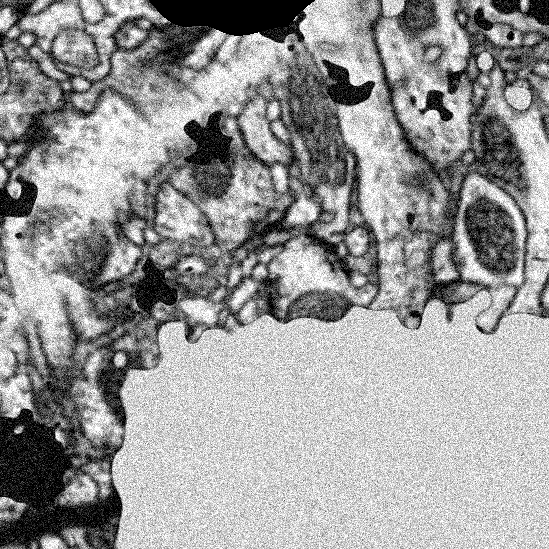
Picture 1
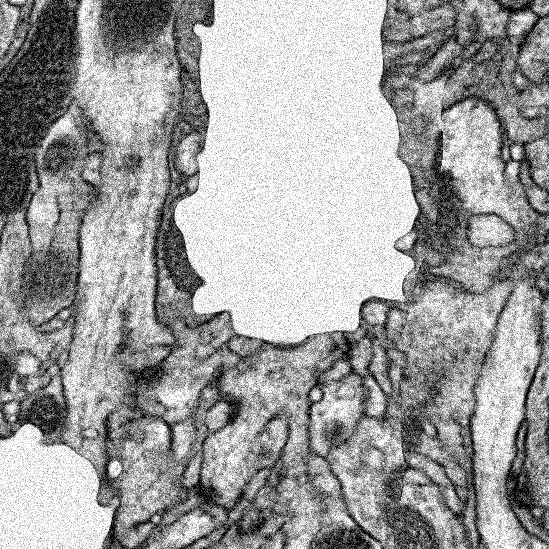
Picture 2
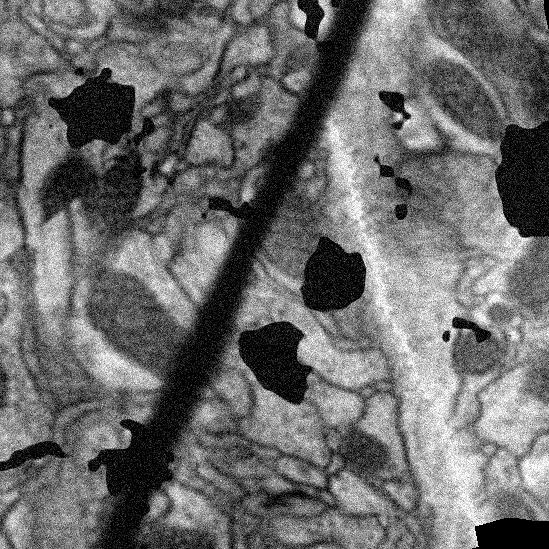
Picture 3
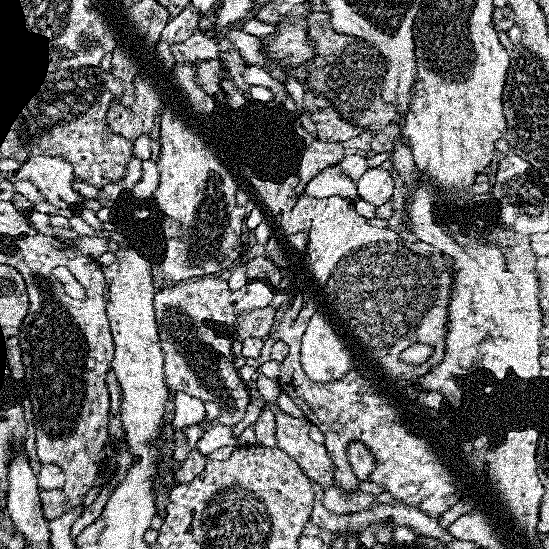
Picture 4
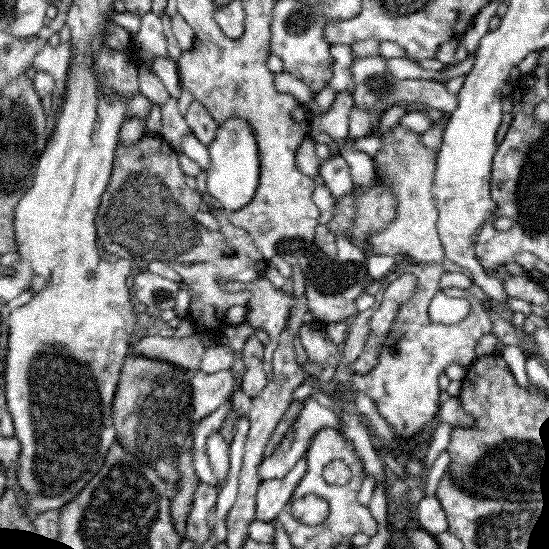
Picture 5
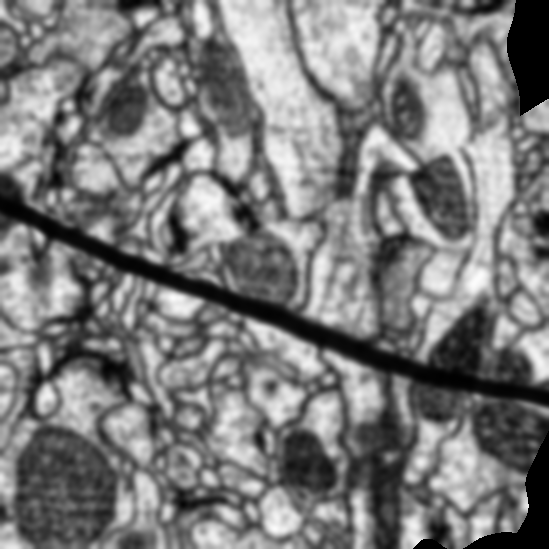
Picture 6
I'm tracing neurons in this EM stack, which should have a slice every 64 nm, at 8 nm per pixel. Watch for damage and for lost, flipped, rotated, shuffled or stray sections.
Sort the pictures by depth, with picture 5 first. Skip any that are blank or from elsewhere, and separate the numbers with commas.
5, 2, 4, 3, 1, 6

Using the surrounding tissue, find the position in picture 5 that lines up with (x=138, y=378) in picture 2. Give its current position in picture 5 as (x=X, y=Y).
(x=122, y=46)

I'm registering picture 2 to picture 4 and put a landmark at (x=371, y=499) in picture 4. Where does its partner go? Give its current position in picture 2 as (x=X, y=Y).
(x=276, y=468)

